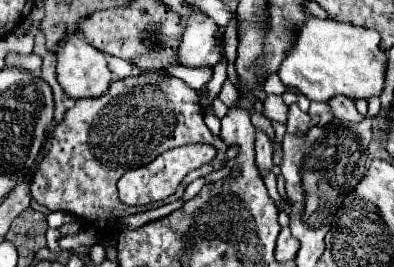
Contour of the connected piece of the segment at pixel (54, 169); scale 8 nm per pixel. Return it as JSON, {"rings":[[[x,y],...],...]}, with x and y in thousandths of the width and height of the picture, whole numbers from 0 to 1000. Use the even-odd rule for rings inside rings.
{"rings":[[[396,266],[299,296],[279,311],[274,348],[254,363],[198,371],[193,393],[168,416],[162,453],[137,491],[137,528],[117,596],[86,648],[76,715],[91,760],[117,768],[132,790],[183,798],[193,820],[239,850],[249,873],[299,873],[315,813],[381,783],[381,768],[315,768],[294,708],[299,670],[320,640],[391,603],[416,566],[477,536],[548,543],[548,603],[477,648],[437,738],[391,768],[462,745],[467,708],[492,670],[558,640],[574,618],[574,536],[558,506],[533,498],[518,461],[508,348],[477,326],[462,296]]]}

